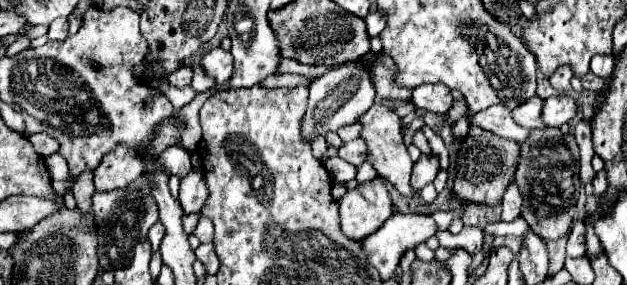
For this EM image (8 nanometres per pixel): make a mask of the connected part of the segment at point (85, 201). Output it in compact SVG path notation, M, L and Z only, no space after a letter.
M86 169L84 173L80 173L76 179L74 179L74 185L72 185L72 193L76 197L76 203L82 211L88 211L92 201L90 201L90 195L94 193L92 189L92 169Z

